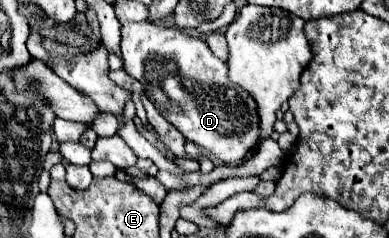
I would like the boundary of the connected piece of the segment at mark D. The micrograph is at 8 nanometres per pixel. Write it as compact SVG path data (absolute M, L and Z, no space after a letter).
M126 23L122 25L124 43L124 71L144 85L144 93L152 99L154 107L170 121L188 141L194 141L202 149L216 155L224 165L236 165L244 159L244 155L258 143L258 113L256 101L248 91L238 87L228 77L228 65L206 47L206 43L198 37L186 35L176 27L158 27L152 23Z

